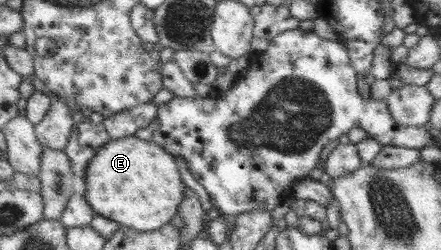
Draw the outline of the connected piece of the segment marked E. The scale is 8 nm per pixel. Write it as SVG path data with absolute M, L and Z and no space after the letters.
M135 136L110 140L104 144L90 160L85 177L85 196L93 210L121 225L141 232L164 228L179 213L179 207L185 196L187 185L179 172L177 158L168 153L153 140L139 139Z

